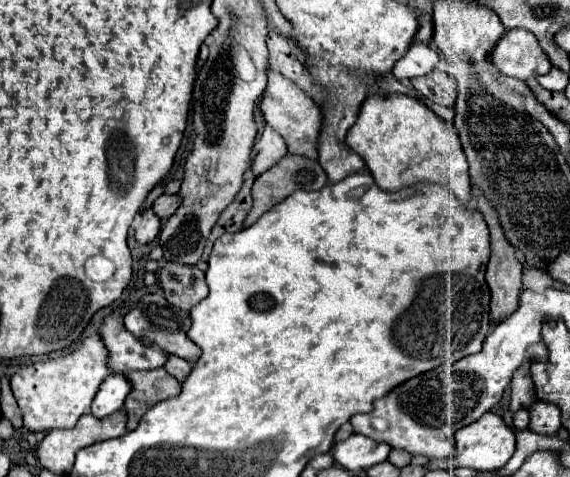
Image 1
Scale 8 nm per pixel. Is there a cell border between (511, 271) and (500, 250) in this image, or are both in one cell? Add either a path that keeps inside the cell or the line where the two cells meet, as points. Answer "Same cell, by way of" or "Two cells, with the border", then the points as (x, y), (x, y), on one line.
Same cell, by way of (505, 261)

